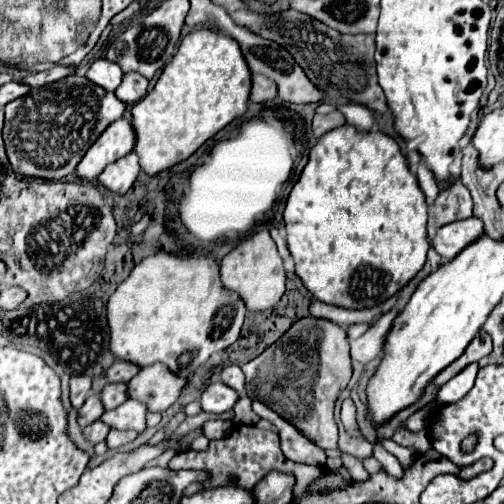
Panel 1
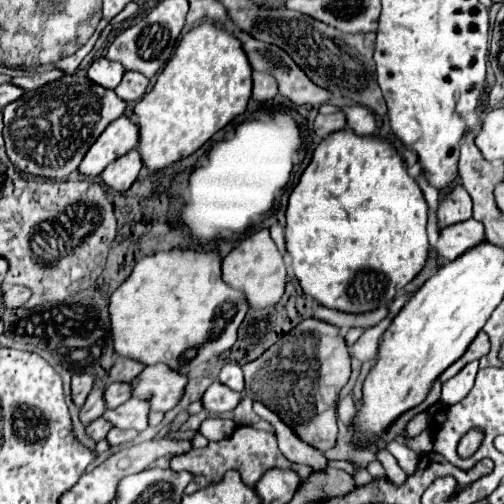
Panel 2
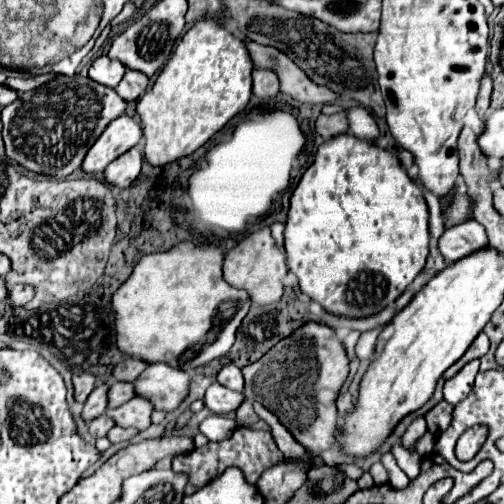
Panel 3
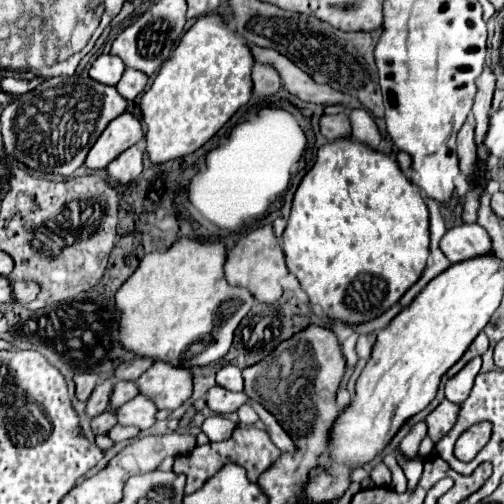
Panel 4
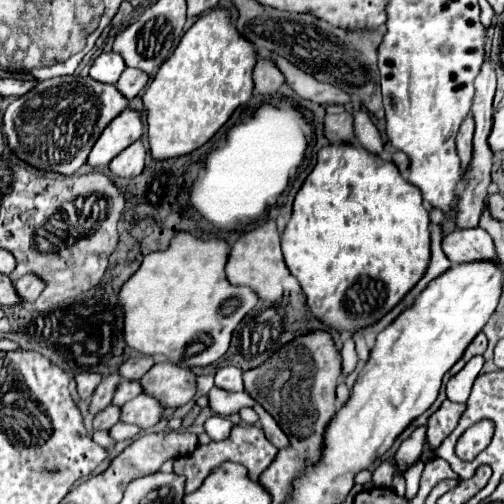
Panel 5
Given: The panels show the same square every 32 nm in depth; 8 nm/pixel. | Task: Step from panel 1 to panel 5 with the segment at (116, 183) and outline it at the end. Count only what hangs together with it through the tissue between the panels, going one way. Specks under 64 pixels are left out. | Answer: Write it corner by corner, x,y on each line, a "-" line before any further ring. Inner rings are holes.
136,140
132,146
122,150
110,162
110,172
118,178
134,178
142,172
144,158
146,158
146,146
144,146
142,140

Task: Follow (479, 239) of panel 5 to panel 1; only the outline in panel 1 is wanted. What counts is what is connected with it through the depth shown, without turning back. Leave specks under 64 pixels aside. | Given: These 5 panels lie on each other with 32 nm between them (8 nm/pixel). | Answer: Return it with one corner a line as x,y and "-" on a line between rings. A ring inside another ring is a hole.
466,218
460,222
452,222
446,224
438,230
432,246
434,250
444,258
444,260
452,260
454,256
458,256
468,244
476,242
480,236
484,234
484,226
480,224
480,220

